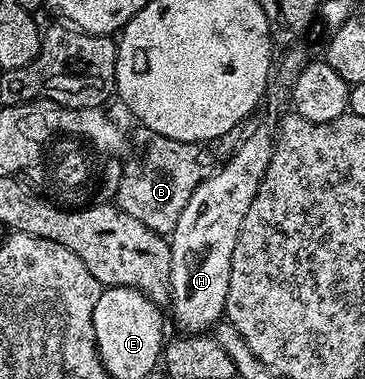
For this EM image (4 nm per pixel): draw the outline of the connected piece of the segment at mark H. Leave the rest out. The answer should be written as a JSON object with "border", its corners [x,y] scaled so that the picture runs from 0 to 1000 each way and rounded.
{"border":[[[718,327],[710,338],[696,338],[663,369],[663,383],[633,406],[619,422],[611,443],[597,443],[573,456],[562,475],[545,480],[532,493],[526,522],[515,522],[515,533],[504,544],[504,554],[493,565],[493,575],[482,586],[474,612],[463,615],[460,641],[466,646],[466,786],[460,794],[460,823],[477,831],[477,844],[488,852],[485,873],[499,881],[553,881],[567,871],[584,868],[586,858],[611,842],[619,821],[619,789],[625,786],[625,734],[636,723],[636,660],[647,660],[647,628],[658,617],[658,596],[668,586],[668,565],[679,565],[679,544],[690,544],[690,522],[701,512],[701,501],[712,491],[712,480],[723,470],[723,459],[734,449],[734,427],[751,404],[753,351],[729,327]]]}

